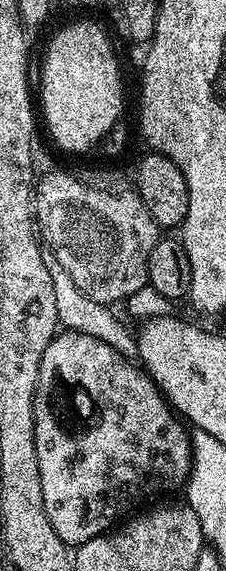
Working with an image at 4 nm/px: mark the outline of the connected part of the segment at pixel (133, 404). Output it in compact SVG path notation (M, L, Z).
M59 332L48 343L48 347L44 347L44 359L40 359L40 375L34 396L34 439L36 441L36 459L40 469L40 491L44 495L44 511L48 515L56 535L60 535L60 539L67 547L77 547L88 543L88 539L102 536L115 522L125 518L131 512L129 509L141 497L150 497L153 493L166 493L169 489L181 490L185 486L186 478L190 476L190 464L192 463L190 435L187 426L176 416L170 402L163 397L158 386L135 362L121 357L115 349L108 347L108 343L104 343L100 339L92 339L92 335L84 333Z

